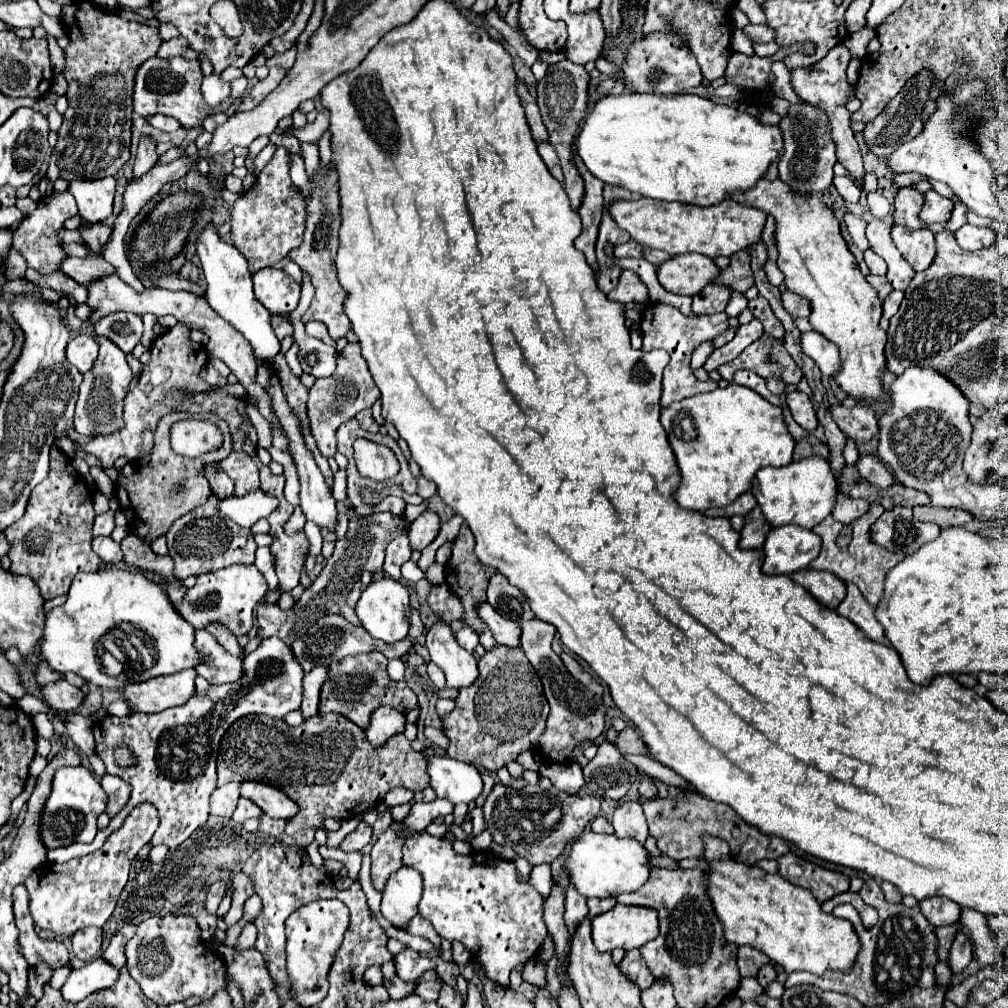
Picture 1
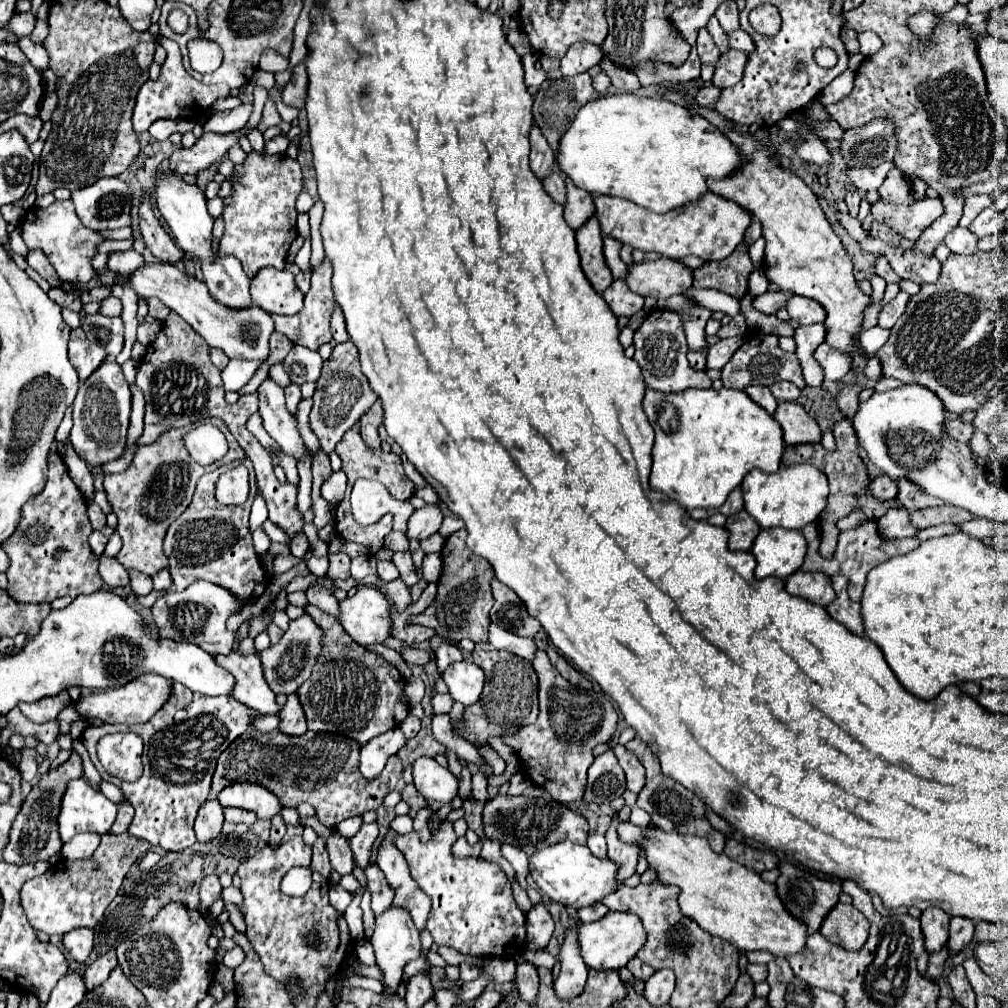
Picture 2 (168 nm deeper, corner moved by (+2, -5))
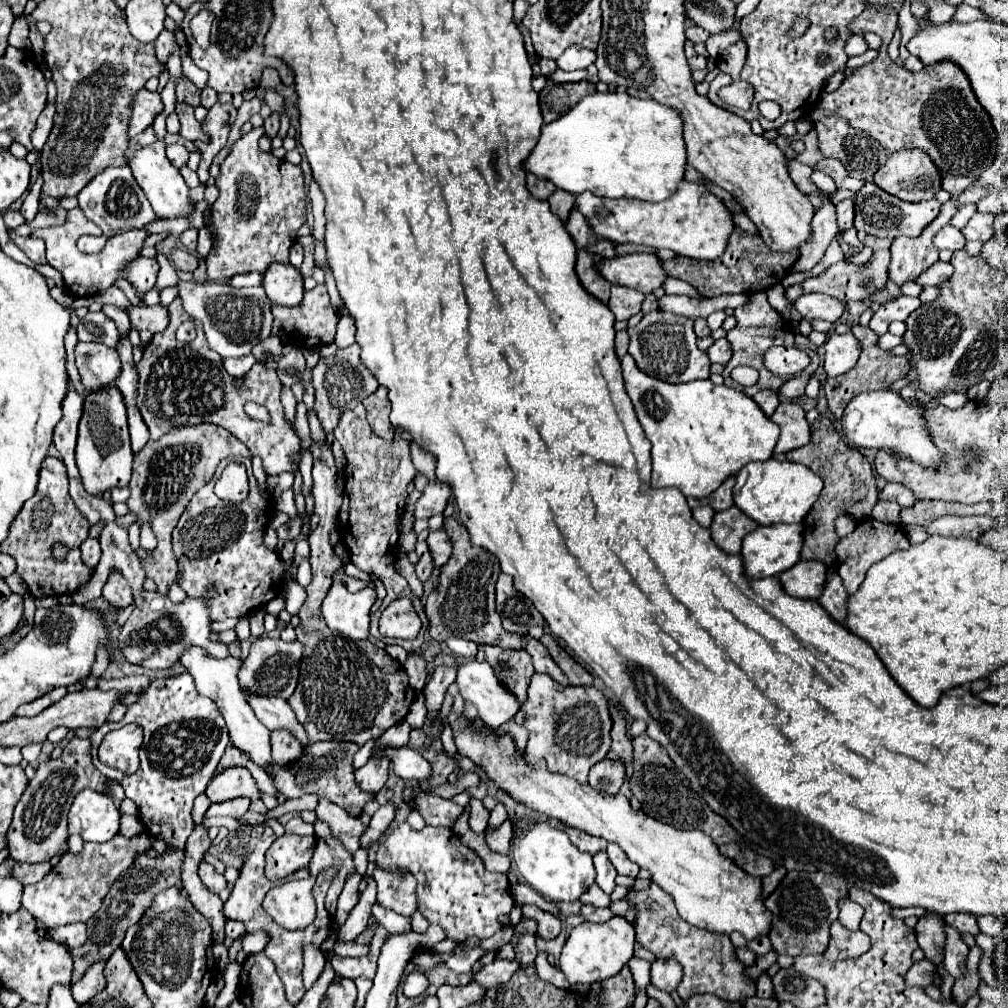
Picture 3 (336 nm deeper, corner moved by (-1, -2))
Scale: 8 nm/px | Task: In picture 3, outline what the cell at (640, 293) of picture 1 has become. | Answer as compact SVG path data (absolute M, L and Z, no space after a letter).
M612 286L612 296L608 302L608 308L614 312L616 320L628 320L630 316L640 312L644 294L632 288L622 288L622 286Z

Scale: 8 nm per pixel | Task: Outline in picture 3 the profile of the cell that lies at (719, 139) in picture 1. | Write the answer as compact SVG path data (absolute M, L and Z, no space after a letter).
M594 92L582 98L582 102L558 118L558 122L542 126L542 134L534 146L534 152L530 152L522 168L540 180L550 180L556 188L570 194L590 190L596 196L626 196L660 202L672 196L676 186L684 180L684 164L686 146L682 138L682 120L674 108L658 104L656 100L632 98L624 92Z

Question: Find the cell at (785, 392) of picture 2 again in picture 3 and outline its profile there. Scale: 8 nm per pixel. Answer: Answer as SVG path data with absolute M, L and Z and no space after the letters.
M806 376L792 378L792 380L788 380L788 382L780 388L780 394L786 396L786 398L800 398L800 396L804 396L806 384L808 384L808 378L806 378Z

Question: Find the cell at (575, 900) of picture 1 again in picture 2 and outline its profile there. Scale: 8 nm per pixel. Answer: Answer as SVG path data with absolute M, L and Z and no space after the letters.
M575 921L575 925L565 931L565 939L557 955L561 963L561 971L559 971L559 977L555 979L555 993L559 999L565 999L565 1001L571 1001L571 997L579 997L587 981L587 965L581 959L579 943L577 943L579 925L581 921Z

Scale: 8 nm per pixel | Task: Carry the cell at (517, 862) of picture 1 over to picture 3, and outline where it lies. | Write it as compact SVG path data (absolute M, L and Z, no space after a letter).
M472 798L472 800L470 800L470 818L468 818L468 824L470 824L470 828L472 828L476 834L480 834L480 832L486 830L488 816L490 816L490 814L488 814L488 810L482 806L482 802L476 800L476 798Z

